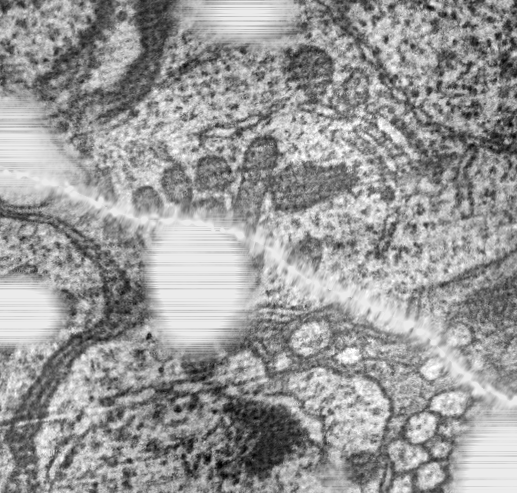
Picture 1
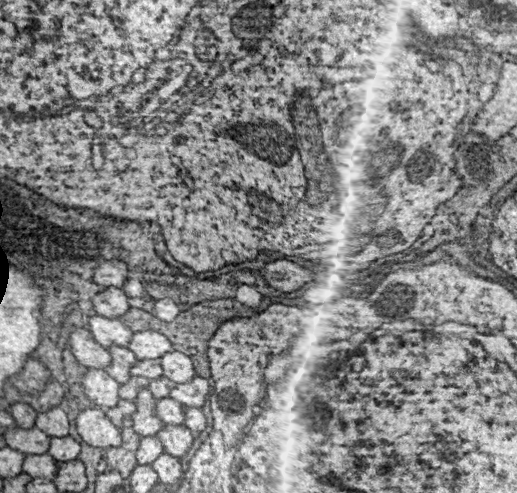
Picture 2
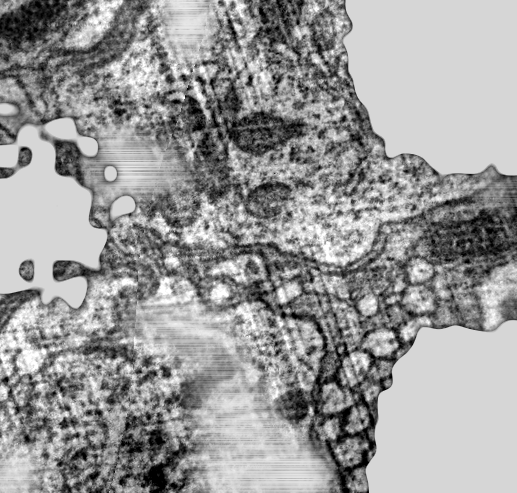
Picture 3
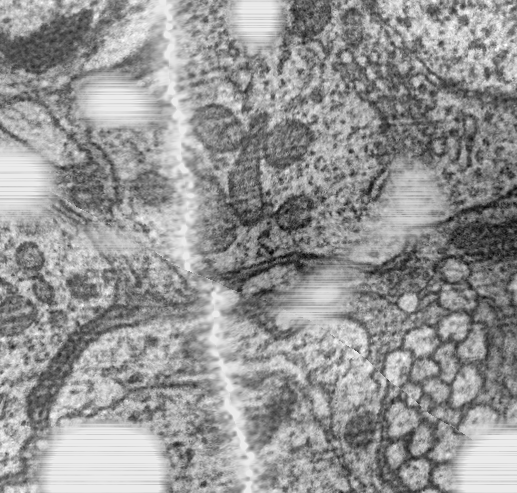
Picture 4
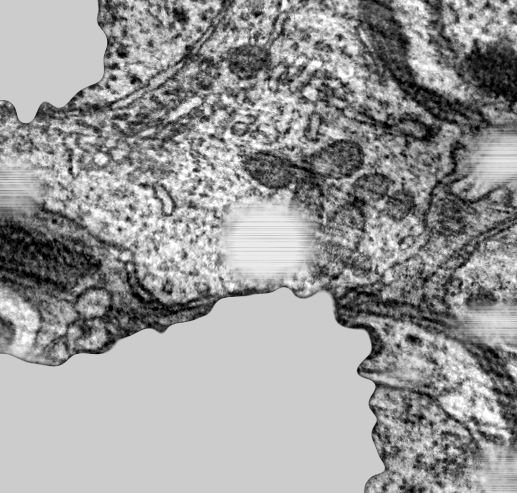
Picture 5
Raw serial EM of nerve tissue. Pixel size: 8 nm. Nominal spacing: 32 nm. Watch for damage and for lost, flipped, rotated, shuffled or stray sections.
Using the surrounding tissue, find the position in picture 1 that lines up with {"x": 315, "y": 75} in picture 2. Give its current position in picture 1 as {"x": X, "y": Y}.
{"x": 251, "y": 127}

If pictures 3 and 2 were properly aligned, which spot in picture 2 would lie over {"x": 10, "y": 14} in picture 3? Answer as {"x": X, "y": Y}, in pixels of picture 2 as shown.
{"x": 507, "y": 2}

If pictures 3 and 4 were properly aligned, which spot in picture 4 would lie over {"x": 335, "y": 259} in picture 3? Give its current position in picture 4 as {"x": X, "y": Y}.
{"x": 370, "y": 259}

